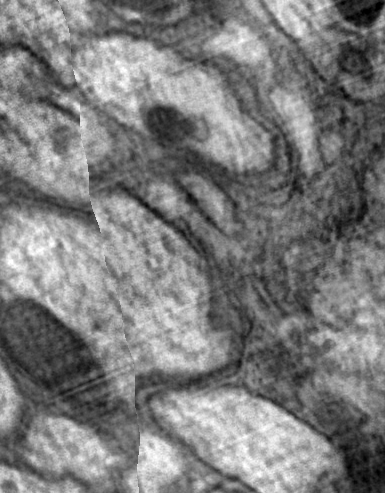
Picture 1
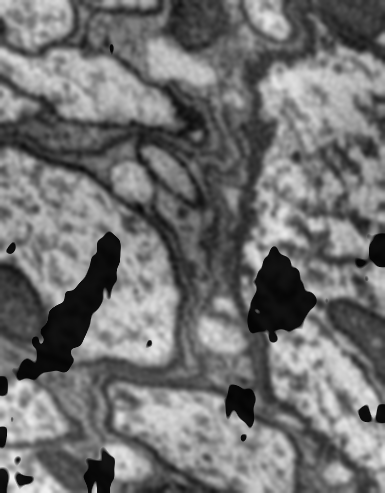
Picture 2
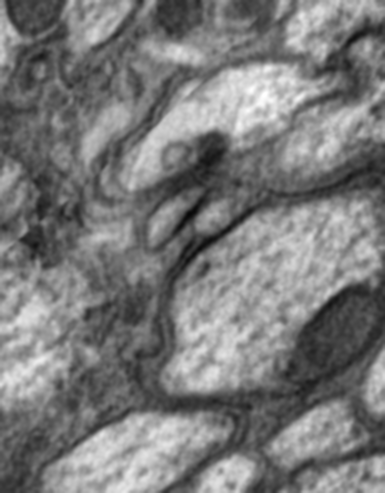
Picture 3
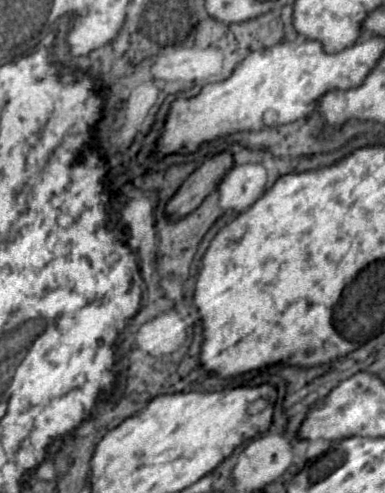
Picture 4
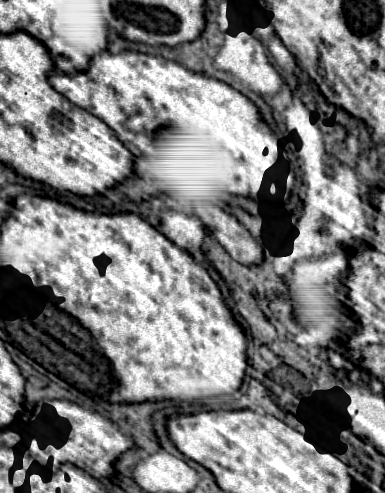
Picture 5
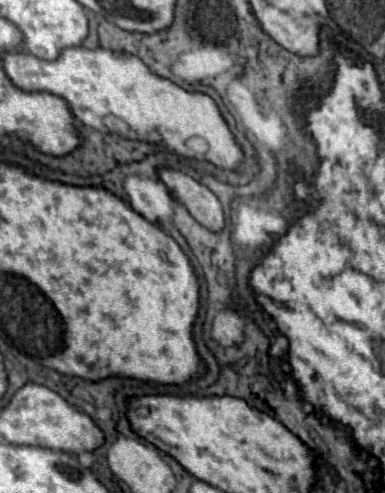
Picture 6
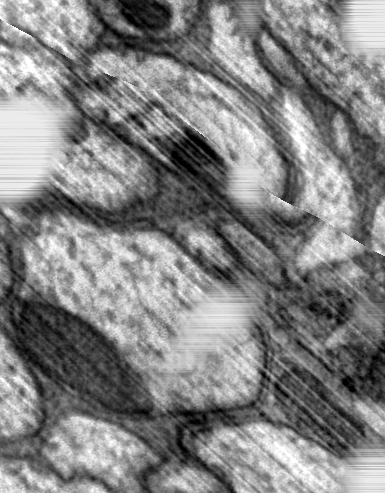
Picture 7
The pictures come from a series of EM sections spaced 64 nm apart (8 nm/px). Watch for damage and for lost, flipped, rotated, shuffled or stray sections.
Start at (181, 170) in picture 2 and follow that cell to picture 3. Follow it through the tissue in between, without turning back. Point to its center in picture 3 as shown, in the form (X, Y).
(161, 224)

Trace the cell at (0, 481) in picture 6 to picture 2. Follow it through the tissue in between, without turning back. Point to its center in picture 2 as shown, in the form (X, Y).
(36, 492)

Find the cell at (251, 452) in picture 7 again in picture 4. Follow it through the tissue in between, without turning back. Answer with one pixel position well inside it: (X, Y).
(179, 437)

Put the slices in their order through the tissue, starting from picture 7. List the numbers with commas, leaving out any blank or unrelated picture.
7, 5, 1, 3, 6, 4, 2

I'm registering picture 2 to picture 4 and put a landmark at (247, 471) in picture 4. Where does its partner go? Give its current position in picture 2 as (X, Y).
(147, 473)

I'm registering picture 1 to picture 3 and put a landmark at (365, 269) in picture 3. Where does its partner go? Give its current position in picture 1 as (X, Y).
(11, 277)

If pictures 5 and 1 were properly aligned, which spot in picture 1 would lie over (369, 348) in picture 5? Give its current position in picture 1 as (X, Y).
(366, 331)

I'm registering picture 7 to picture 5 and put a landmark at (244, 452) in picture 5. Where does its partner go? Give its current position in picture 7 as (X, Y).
(257, 460)

